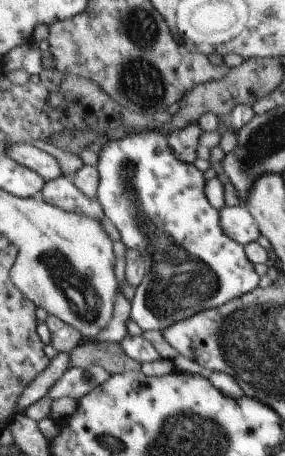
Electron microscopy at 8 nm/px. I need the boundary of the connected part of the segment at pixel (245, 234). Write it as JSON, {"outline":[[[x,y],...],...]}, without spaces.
{"outline":[[[227,205],[220,210],[220,220],[221,229],[243,247],[258,241],[262,235],[260,226],[245,205],[235,207]]]}

